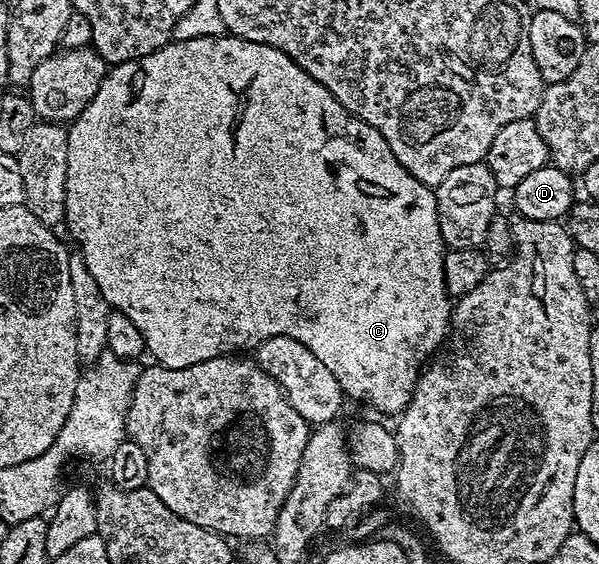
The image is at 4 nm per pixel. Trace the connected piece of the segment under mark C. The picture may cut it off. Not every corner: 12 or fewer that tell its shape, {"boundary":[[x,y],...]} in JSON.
{"boundary":[[172,40],[67,129],[158,364],[297,339],[406,409],[435,190],[289,55]]}

